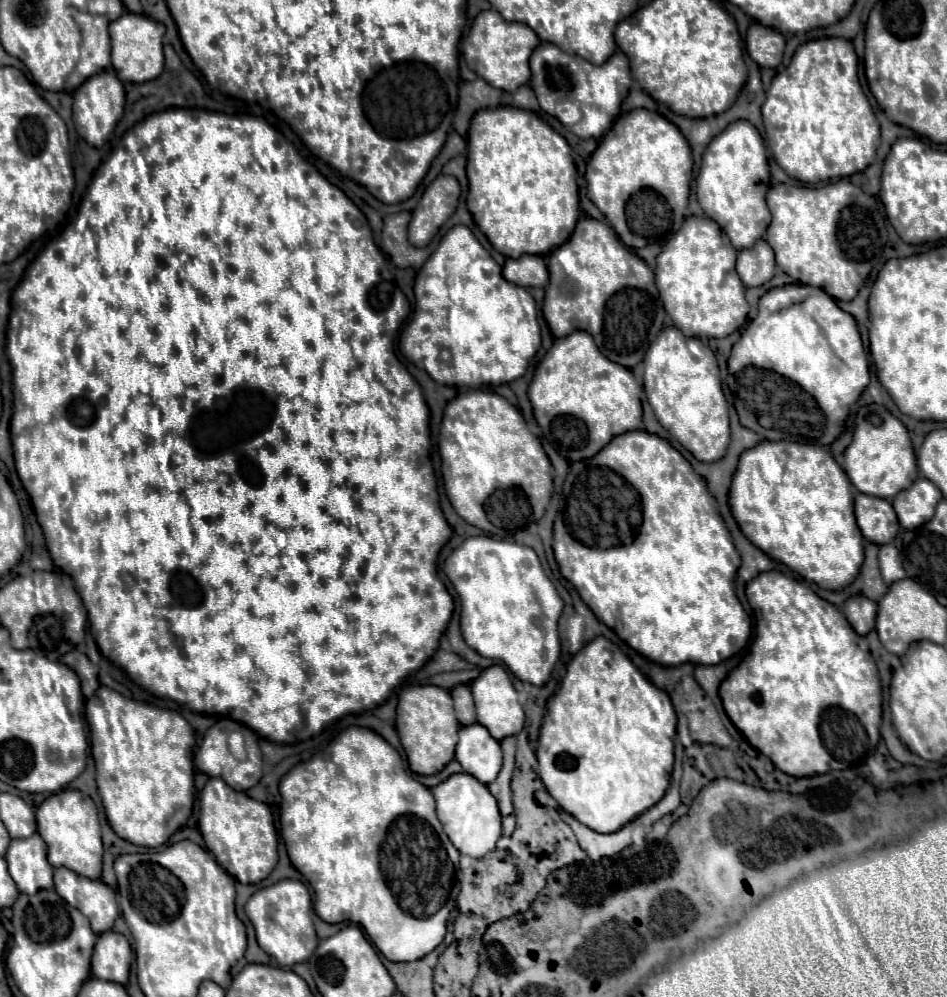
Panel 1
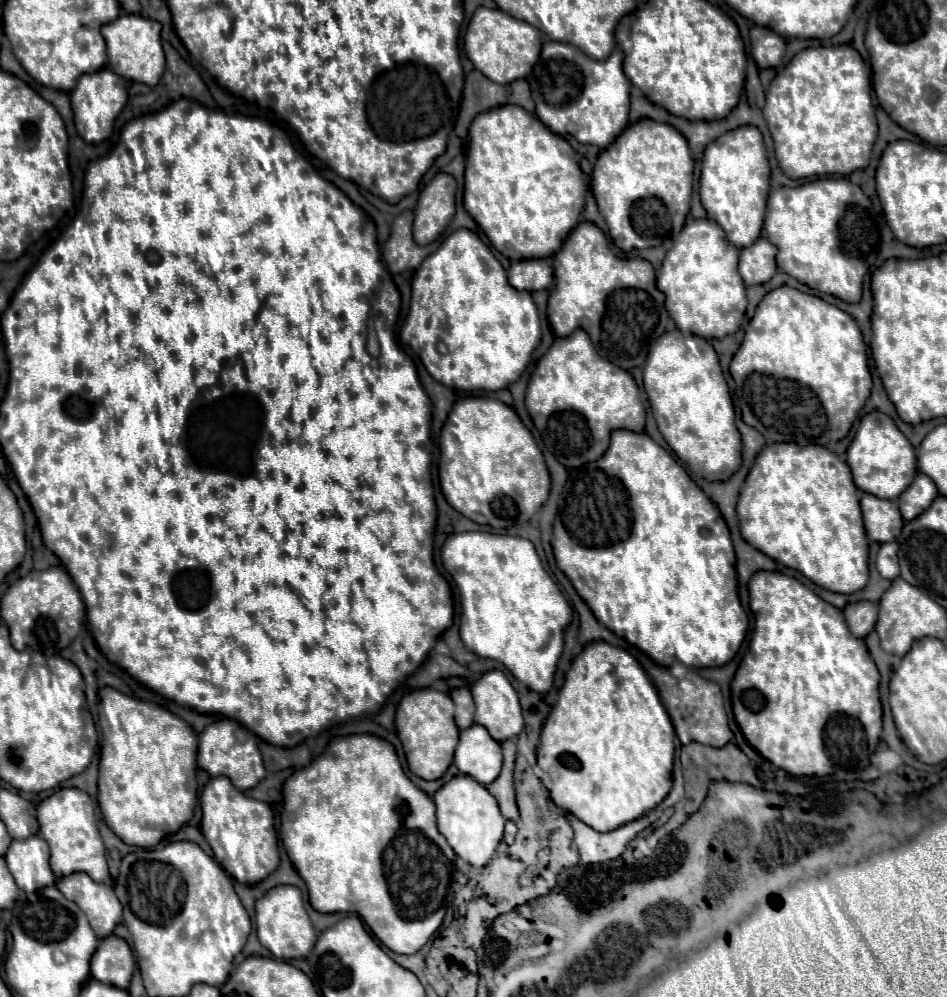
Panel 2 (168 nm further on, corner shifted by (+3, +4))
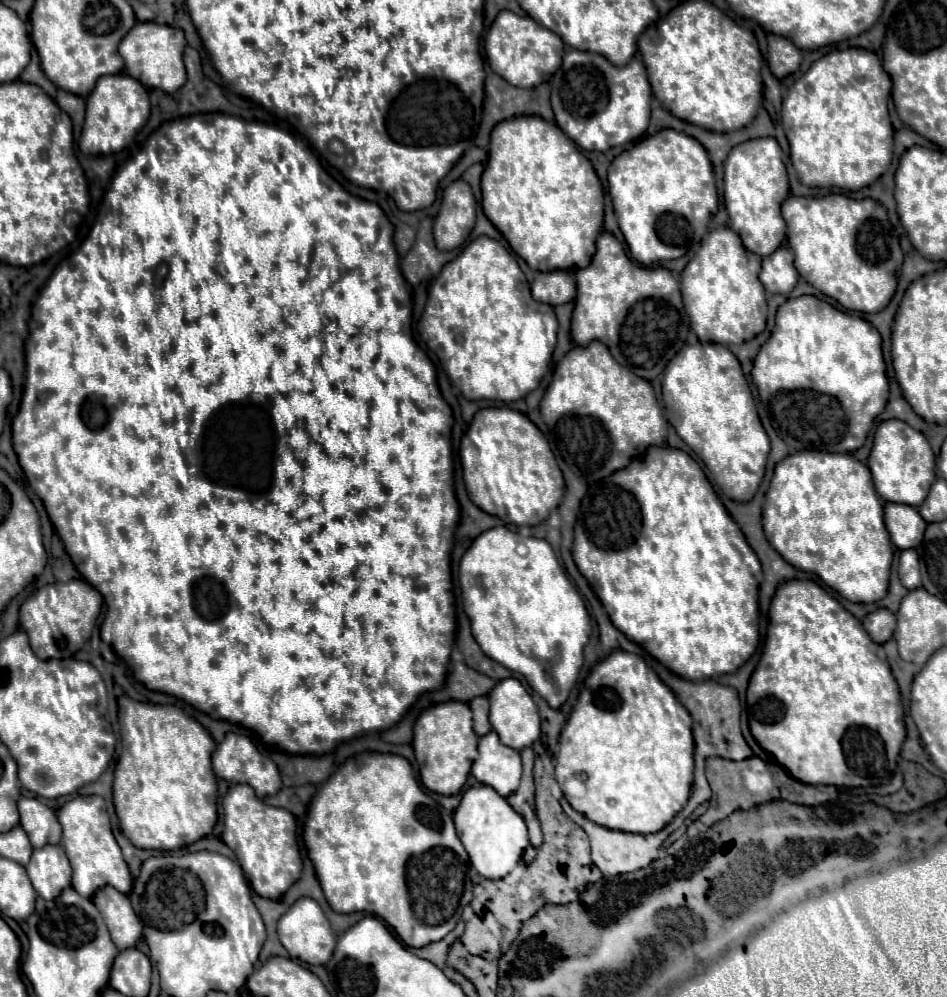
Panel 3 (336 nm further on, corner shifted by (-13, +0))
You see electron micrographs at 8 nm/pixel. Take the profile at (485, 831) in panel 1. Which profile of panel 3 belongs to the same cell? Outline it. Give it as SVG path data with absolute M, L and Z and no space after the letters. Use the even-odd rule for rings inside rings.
M488 785L470 787L462 795L462 801L454 811L454 823L472 867L486 879L506 877L520 863L522 853L530 845L524 819Z

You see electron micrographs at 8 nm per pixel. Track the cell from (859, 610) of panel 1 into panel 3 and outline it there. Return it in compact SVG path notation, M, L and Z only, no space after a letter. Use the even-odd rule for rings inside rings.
M876 609L874 613L866 615L862 623L874 643L886 643L896 629L896 615L888 609Z

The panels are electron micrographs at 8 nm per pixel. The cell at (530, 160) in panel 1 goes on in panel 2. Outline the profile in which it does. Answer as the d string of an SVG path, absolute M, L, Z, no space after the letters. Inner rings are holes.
M500 105L476 115L468 137L470 143L464 175L464 209L482 227L494 249L504 257L518 261L554 255L572 227L576 227L580 221L584 207L586 183L578 163L574 161L570 143L562 135L552 133L536 115L518 105Z

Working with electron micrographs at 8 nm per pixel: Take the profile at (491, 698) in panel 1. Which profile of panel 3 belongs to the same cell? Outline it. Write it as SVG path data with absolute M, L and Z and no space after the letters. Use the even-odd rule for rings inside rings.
M514 677L500 681L488 695L490 701L490 723L492 729L500 735L500 739L504 739L504 743L508 743L508 747L522 751L526 747L530 747L538 737L540 737L540 715L538 709L532 701L532 697L526 693L526 689L522 687L522 683Z

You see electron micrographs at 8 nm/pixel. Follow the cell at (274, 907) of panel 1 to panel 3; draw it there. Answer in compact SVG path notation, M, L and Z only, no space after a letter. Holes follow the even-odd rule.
M302 897L298 899L288 913L284 913L278 921L278 937L280 943L286 947L286 951L290 953L290 957L300 959L308 965L326 965L328 959L332 957L332 951L336 947L336 935L330 929L330 923L326 919L326 915L322 913L320 905L314 899Z

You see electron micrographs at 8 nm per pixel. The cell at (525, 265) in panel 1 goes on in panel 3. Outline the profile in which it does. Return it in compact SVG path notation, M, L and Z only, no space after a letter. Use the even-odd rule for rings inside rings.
M572 271L536 273L532 283L532 297L546 305L570 303L576 297L576 279Z

